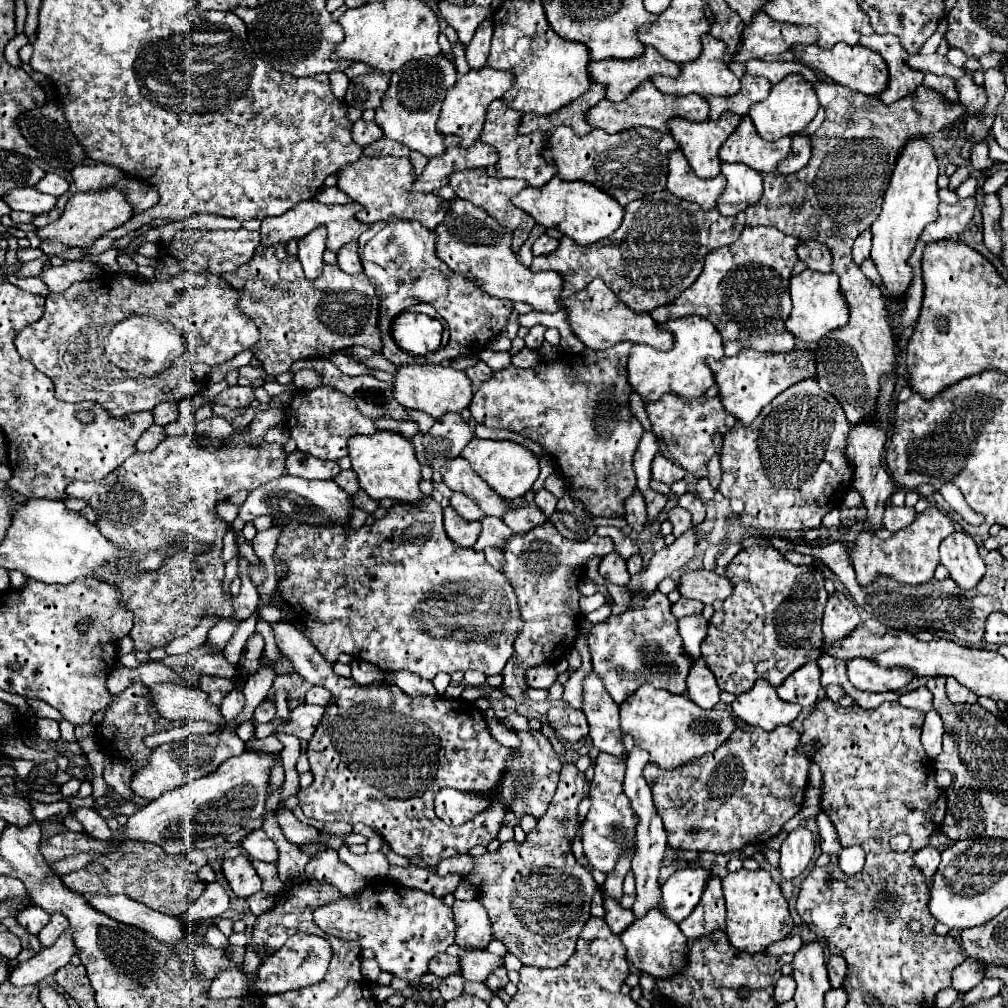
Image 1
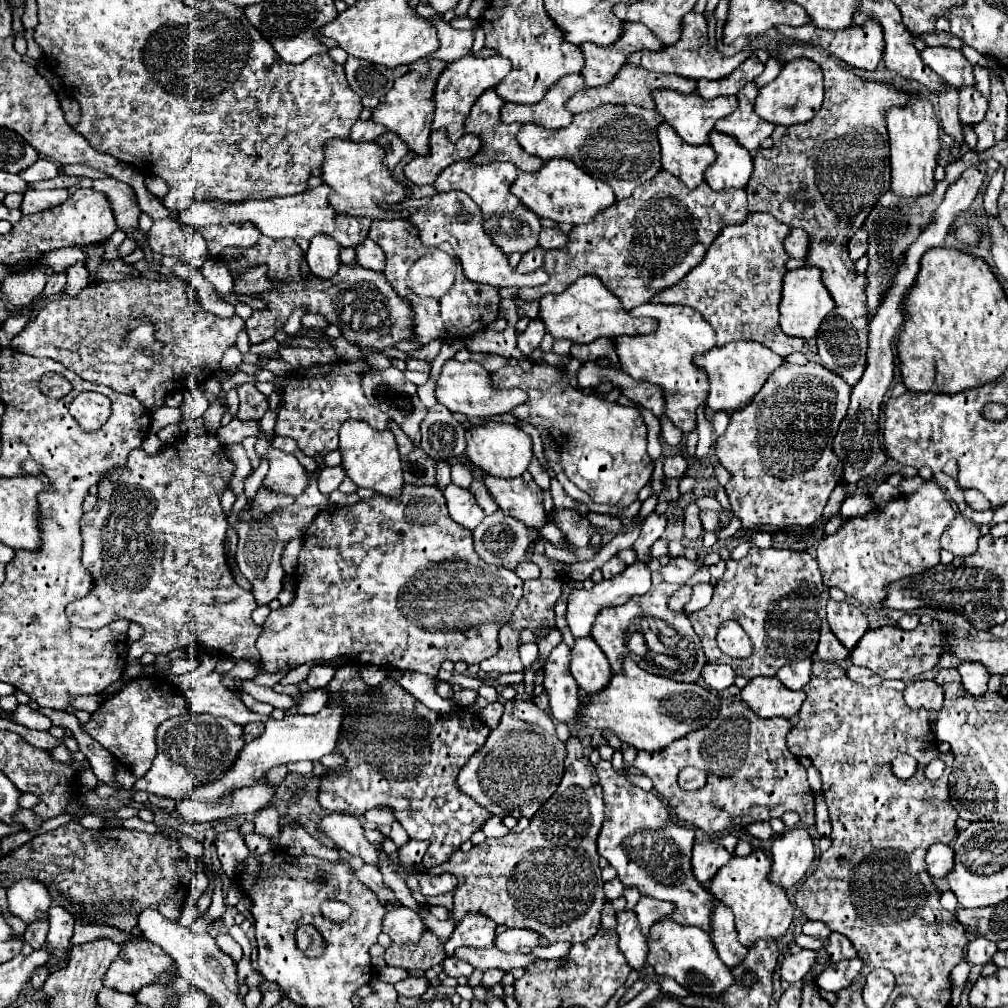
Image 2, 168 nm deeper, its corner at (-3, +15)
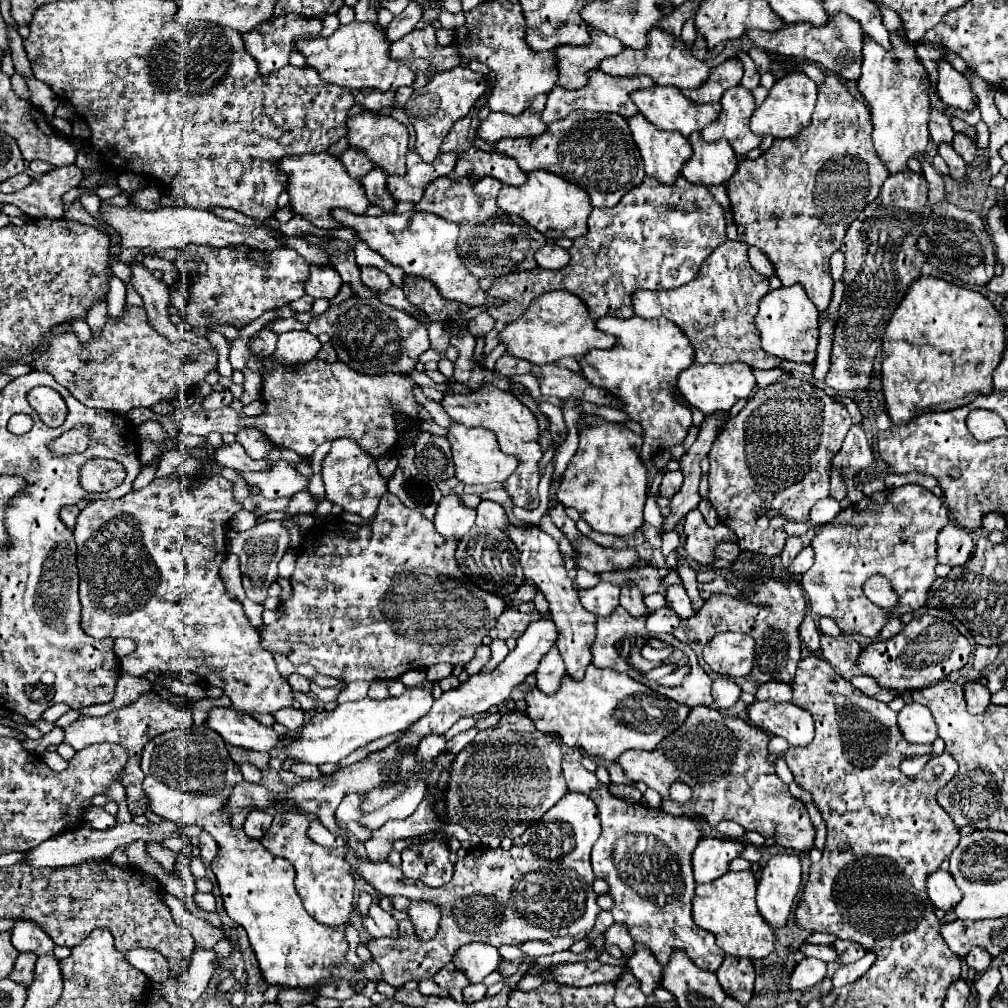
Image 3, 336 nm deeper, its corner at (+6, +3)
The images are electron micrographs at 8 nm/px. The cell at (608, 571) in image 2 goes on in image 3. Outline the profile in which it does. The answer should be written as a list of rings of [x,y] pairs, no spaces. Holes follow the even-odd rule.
[[[602,581],[592,589],[582,589],[580,603],[594,615],[608,615],[618,607],[618,595],[620,595],[618,585]]]

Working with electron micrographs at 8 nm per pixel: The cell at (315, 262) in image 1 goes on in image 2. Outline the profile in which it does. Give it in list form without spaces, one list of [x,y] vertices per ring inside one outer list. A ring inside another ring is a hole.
[[[315,235],[307,251],[307,263],[311,273],[319,279],[335,277],[341,265],[339,253],[341,245],[337,245],[337,241],[333,241],[329,235]]]

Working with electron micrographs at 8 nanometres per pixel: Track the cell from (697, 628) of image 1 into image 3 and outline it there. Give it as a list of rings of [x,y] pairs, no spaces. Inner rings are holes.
[[[670,585],[666,591],[666,601],[668,601],[668,607],[680,615],[680,619],[688,619],[688,617],[696,615],[692,599],[688,597],[688,593],[682,585]]]

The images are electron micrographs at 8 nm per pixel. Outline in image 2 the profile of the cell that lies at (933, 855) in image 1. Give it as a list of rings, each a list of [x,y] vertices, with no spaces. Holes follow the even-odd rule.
[[[931,845],[927,853],[927,869],[933,879],[943,879],[953,869],[953,849],[949,845]]]

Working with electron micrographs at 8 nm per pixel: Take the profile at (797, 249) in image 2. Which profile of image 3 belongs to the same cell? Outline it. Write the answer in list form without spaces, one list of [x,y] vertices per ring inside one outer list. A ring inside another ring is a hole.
[[[750,247],[750,249],[748,249],[748,259],[750,259],[752,267],[754,267],[758,273],[764,273],[766,277],[776,275],[776,267],[774,267],[772,261],[768,259],[768,255],[764,255],[764,251],[760,251],[760,249],[756,249],[756,247]]]

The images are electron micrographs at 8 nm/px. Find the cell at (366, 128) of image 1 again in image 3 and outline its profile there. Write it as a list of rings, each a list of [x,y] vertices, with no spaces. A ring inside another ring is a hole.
[[[348,147],[340,155],[340,161],[344,163],[346,171],[350,171],[350,175],[356,179],[362,179],[362,175],[368,173],[368,169],[372,169],[372,165],[374,165],[360,149],[354,149],[354,147]]]

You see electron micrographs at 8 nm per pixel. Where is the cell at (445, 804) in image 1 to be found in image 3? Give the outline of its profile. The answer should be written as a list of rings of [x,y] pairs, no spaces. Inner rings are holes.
[[[522,711],[504,713],[496,727],[478,733],[452,763],[446,789],[452,823],[464,825],[478,837],[520,837],[568,791],[560,765],[562,751],[550,733],[538,731]]]

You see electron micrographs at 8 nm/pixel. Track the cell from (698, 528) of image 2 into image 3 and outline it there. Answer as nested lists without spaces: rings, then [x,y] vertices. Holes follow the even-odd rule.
[[[698,509],[690,511],[684,517],[684,551],[690,559],[698,561],[702,567],[706,567],[710,561],[714,561],[712,551],[714,545],[720,541],[732,541],[736,543],[736,535],[722,523],[716,527],[708,527],[704,517]]]

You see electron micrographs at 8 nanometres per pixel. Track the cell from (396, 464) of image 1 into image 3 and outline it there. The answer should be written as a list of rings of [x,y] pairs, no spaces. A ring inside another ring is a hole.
[[[346,437],[332,441],[332,449],[322,463],[322,475],[326,485],[326,499],[340,505],[344,511],[362,515],[364,519],[376,513],[380,497],[388,491],[388,481],[380,475],[376,459],[372,459],[356,441]]]

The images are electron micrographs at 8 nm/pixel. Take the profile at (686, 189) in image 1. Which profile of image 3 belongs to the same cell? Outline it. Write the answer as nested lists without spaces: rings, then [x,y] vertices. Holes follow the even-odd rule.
[[[640,113],[630,117],[630,131],[640,149],[646,175],[656,177],[660,183],[674,185],[684,163],[692,157],[692,145],[688,139],[680,137],[680,133],[664,133],[656,129]]]

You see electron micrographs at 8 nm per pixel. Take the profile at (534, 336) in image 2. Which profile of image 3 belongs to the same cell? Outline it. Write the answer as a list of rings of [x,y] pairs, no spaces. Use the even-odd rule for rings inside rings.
[[[506,353],[506,355],[502,355],[502,357],[496,361],[494,371],[496,371],[498,375],[506,375],[506,377],[510,377],[510,375],[522,375],[522,373],[528,373],[528,371],[530,371],[530,365],[532,365],[532,363],[520,361],[520,359],[516,359],[516,357],[510,357],[510,353]]]

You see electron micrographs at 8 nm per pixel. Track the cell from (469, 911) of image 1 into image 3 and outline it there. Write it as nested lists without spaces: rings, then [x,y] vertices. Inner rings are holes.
[[[468,943],[456,951],[452,963],[470,979],[470,983],[480,983],[488,973],[498,969],[500,955],[492,945]]]

